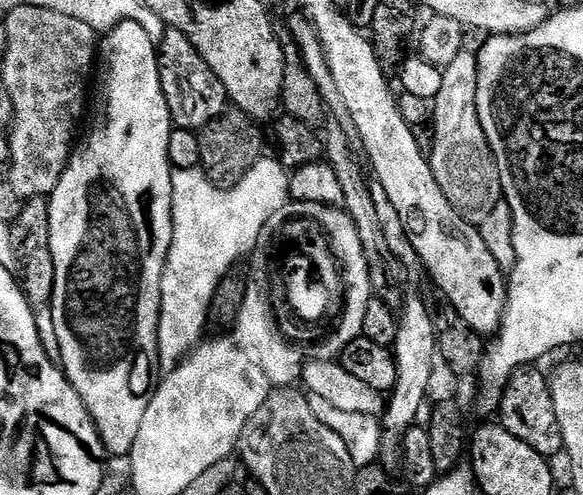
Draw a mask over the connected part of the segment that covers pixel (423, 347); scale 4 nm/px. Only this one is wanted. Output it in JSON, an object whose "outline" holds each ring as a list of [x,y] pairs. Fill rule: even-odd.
{"outline":[[[409,292],[404,296],[402,307],[399,311],[399,316],[397,319],[397,333],[396,339],[393,346],[394,352],[398,354],[396,358],[396,368],[397,368],[397,380],[393,386],[389,397],[391,397],[388,405],[387,411],[385,413],[385,419],[381,421],[382,429],[379,432],[379,445],[378,451],[376,453],[376,458],[380,468],[389,475],[391,473],[400,472],[402,470],[403,455],[402,455],[402,444],[403,439],[406,436],[406,432],[411,426],[416,424],[416,419],[423,403],[426,404],[427,401],[427,391],[429,385],[429,376],[431,375],[432,366],[437,357],[436,350],[436,336],[433,332],[432,323],[429,317],[429,311],[427,309],[426,300],[423,297],[419,297],[415,293],[409,294]]]}

